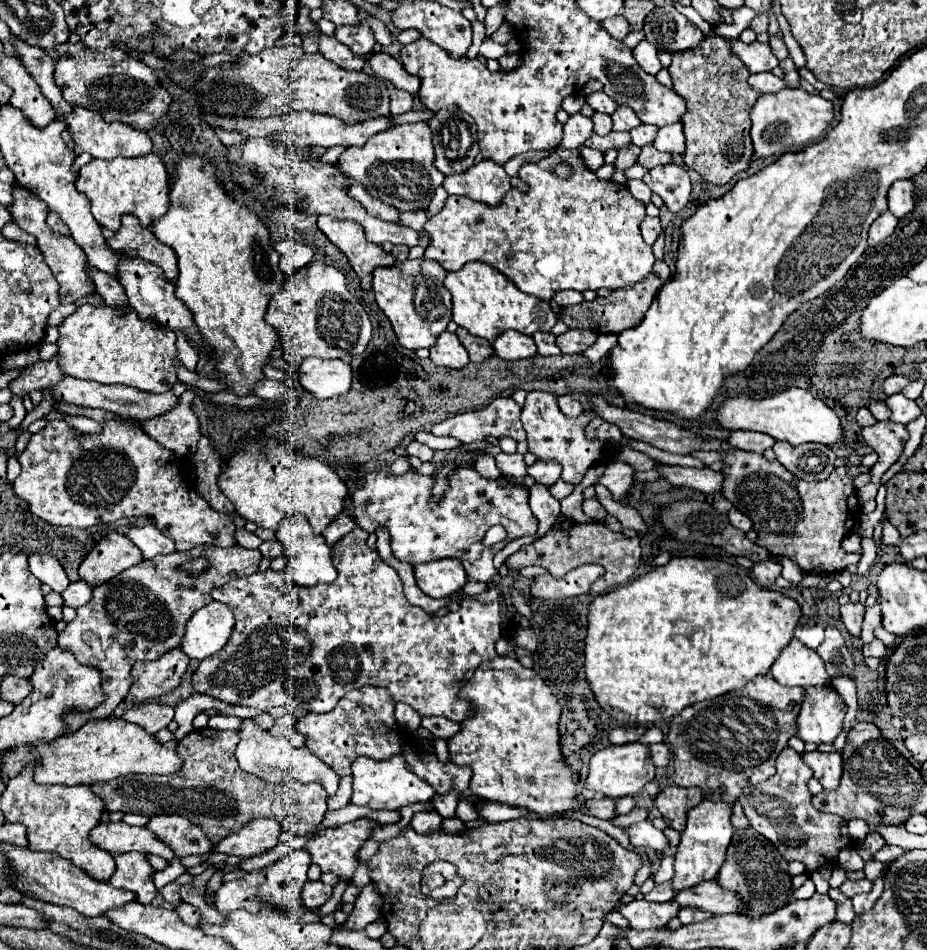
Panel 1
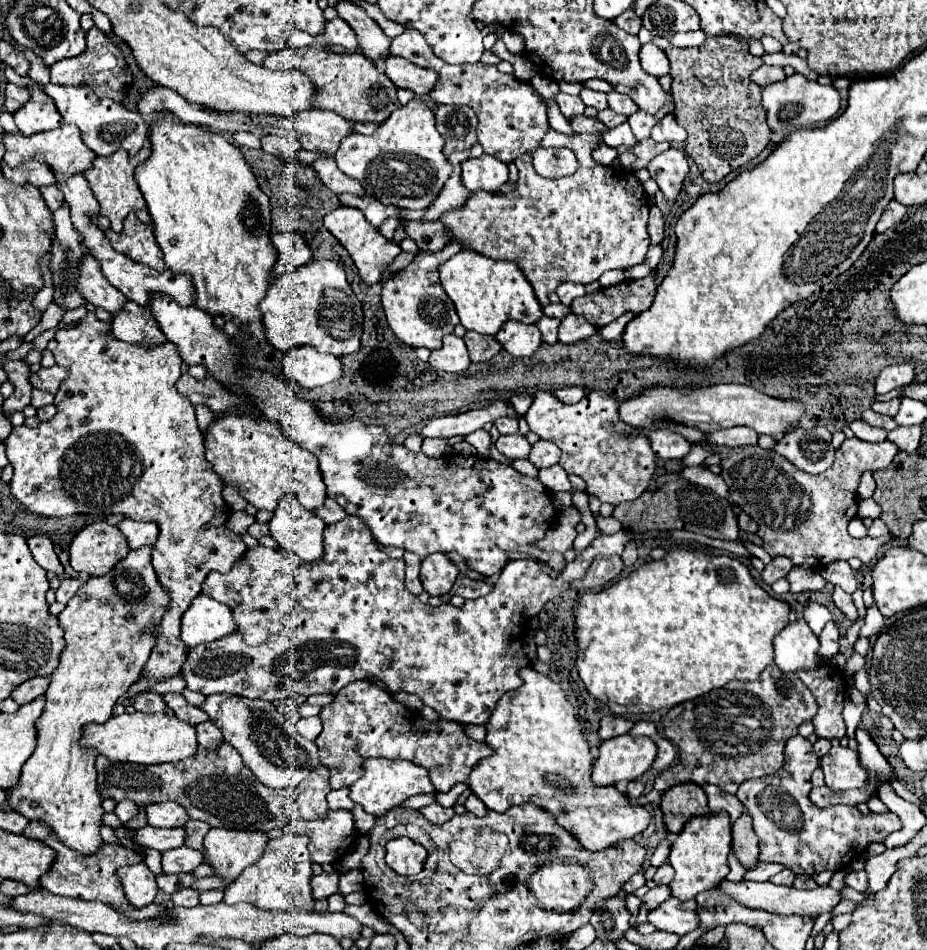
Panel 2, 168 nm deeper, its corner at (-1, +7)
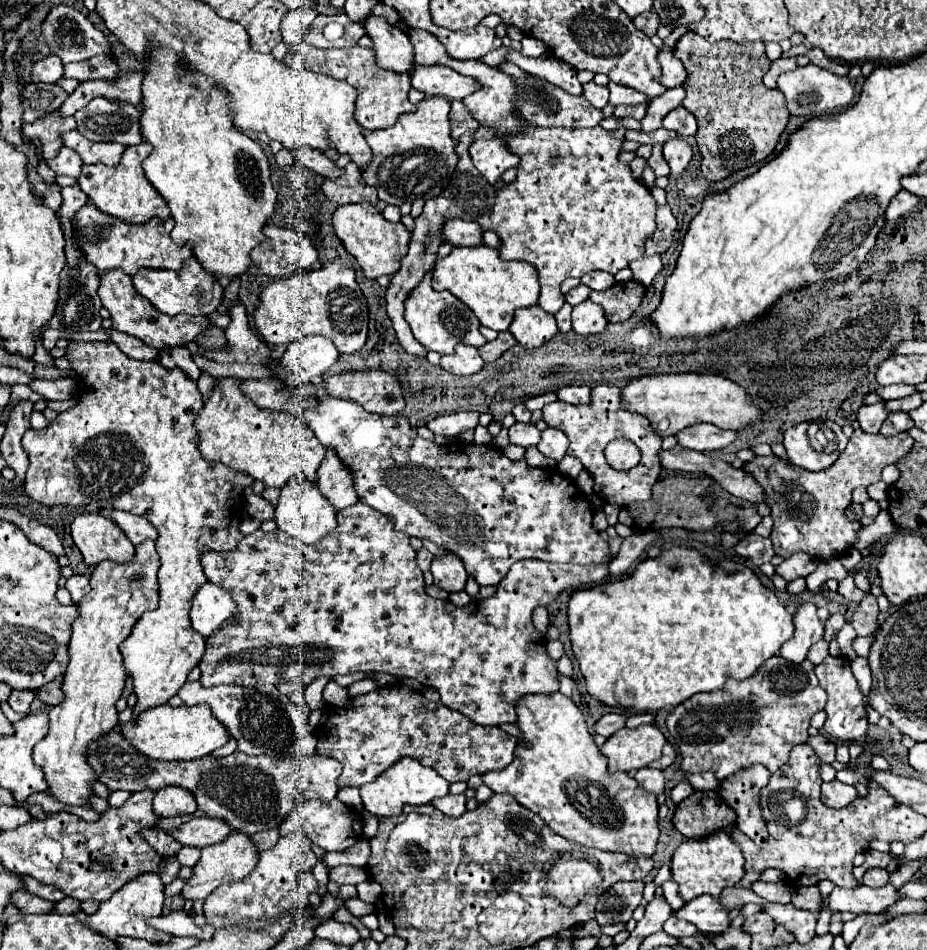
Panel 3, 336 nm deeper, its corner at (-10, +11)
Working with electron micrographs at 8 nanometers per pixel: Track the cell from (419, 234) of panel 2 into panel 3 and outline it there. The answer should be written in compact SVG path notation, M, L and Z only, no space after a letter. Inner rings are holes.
M451 219L443 227L443 239L455 247L479 247L483 245L483 229L475 221Z

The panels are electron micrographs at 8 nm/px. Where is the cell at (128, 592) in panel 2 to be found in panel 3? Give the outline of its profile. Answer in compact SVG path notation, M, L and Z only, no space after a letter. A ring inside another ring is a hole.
M145 541L135 547L135 557L127 563L101 561L91 575L91 593L83 597L79 603L79 617L73 623L73 633L69 641L69 665L63 675L63 693L67 695L63 703L55 705L49 711L49 733L43 741L33 747L35 763L45 771L45 779L51 787L51 795L63 801L65 805L87 805L87 797L93 795L91 781L95 781L95 773L87 763L87 745L97 741L103 733L111 731L117 725L117 709L115 701L121 697L123 683L127 673L123 669L123 657L119 653L119 645L129 637L137 619L151 609L157 609L157 569L159 555L155 551L155 541Z

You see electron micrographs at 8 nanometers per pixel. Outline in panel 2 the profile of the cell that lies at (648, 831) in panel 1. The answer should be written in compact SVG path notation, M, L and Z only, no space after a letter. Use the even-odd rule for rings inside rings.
M532 667L520 669L520 677L524 679L524 685L514 691L504 693L504 697L498 701L498 709L490 715L486 723L484 743L492 747L494 753L482 759L472 769L470 779L468 779L470 789L492 811L504 813L508 807L528 803L528 801L548 809L550 813L554 813L556 821L564 829L568 829L590 851L602 851L614 843L640 835L650 825L652 815L644 807L630 805L626 801L626 795L620 793L616 787L596 787L590 781L592 755L582 735L582 727L576 719L574 707L566 699L562 687Z

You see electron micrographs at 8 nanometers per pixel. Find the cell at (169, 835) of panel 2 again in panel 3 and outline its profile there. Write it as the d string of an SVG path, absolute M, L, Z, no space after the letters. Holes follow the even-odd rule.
M195 817L189 823L183 823L179 829L169 831L181 845L191 845L203 849L207 845L221 843L233 829L225 825L225 821L217 821L213 817Z

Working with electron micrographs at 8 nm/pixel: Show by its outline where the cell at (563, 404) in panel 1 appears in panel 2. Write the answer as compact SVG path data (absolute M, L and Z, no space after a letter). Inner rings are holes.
M562 387L562 389L554 391L554 395L556 395L562 403L574 405L574 403L578 403L578 401L584 397L584 391L582 391L580 387Z

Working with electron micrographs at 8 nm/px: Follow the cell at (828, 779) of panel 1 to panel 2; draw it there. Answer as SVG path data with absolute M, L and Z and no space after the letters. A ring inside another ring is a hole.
M832 747L830 753L820 757L820 767L826 775L826 785L834 791L864 787L868 781L866 771L858 765L856 751L852 751L850 747Z

